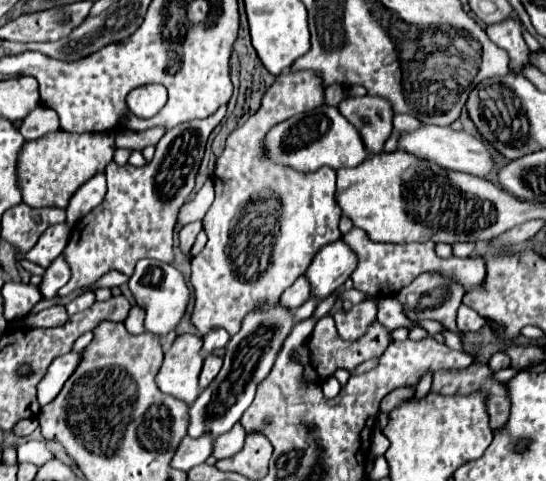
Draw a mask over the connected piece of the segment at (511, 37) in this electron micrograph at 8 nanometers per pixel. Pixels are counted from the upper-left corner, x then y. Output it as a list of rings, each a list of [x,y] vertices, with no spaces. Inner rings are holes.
[[[501,21],[501,25],[491,25],[491,27],[487,25],[489,39],[509,53],[513,71],[519,71],[519,67],[529,61],[527,59],[529,49],[521,37],[521,29],[523,25],[519,21]]]

